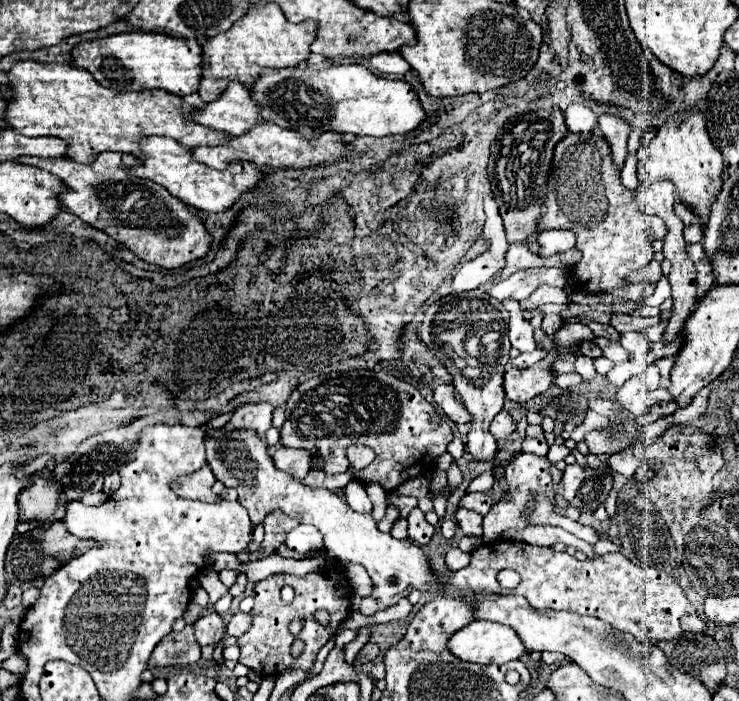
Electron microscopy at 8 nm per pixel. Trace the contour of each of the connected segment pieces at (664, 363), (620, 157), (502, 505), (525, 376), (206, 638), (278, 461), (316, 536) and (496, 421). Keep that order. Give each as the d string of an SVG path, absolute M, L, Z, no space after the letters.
M661 358L661 360L657 360L657 362L655 362L655 366L659 368L661 376L659 387L667 389L669 387L669 384L671 383L671 358Z
M603 114L599 118L599 130L603 132L603 136L607 138L609 142L609 148L611 148L611 158L613 158L613 164L617 170L623 168L625 164L625 158L627 158L627 138L629 138L629 124L623 122L621 118L617 116L611 116L611 114Z
M517 454L515 456L515 462L509 464L504 471L504 477L509 485L507 496L509 500L495 503L489 514L485 516L483 520L483 540L489 544L493 540L497 540L501 536L503 530L521 530L521 528L527 528L527 526L535 526L535 524L541 524L541 526L563 526L565 524L565 518L557 516L553 512L553 480L551 480L551 474L549 474L549 460L547 458L537 458L535 454Z
M547 354L547 358L543 358L541 362L537 362L531 368L525 368L525 370L511 368L509 372L505 372L507 398L513 402L527 402L527 400L543 394L553 382L547 368L543 368L543 364L547 364L547 360L551 360L549 354Z
M217 612L213 614L207 614L207 616L201 616L195 624L195 638L201 646L207 646L207 644L219 644L223 634L225 634L225 624L221 620L221 616Z
M283 446L273 452L273 462L279 470L287 472L295 480L303 480L311 468L311 456L305 450L293 450Z
M299 524L295 530L287 534L285 544L299 554L307 554L307 552L313 552L315 548L323 548L323 538L315 526Z
M501 410L501 412L493 418L491 428L489 428L489 432L491 432L497 440L499 440L499 438L507 438L507 436L511 436L515 430L517 430L517 424L513 422L511 414L505 412L505 410Z

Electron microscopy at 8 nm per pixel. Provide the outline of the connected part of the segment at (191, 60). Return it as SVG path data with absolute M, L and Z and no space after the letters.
M125 32L103 40L75 46L73 64L85 68L93 78L117 92L141 92L163 88L177 96L197 92L201 80L201 46L195 38L171 38L155 32Z

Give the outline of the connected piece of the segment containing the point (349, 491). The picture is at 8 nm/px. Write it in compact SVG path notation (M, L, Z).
M351 480L347 486L345 486L345 494L347 494L347 504L359 513L369 513L372 511L371 500L365 492L365 486L357 480Z

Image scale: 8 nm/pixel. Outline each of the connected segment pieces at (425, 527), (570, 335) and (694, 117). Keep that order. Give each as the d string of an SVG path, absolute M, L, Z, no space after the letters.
M413 508L407 516L407 522L409 522L409 538L421 546L429 544L433 532L435 532L435 526L431 526L427 520L425 520L425 514L419 510L419 508Z
M563 324L561 330L555 334L555 340L559 340L559 344L571 344L571 340L593 340L593 332L585 326L585 324Z
M683 112L683 116L675 116L675 120L667 120L659 130L653 142L647 148L647 174L649 182L669 180L673 182L679 200L701 220L701 228L707 226L707 216L711 204L715 202L721 190L721 174L723 174L723 156L713 146L705 118L701 112Z

